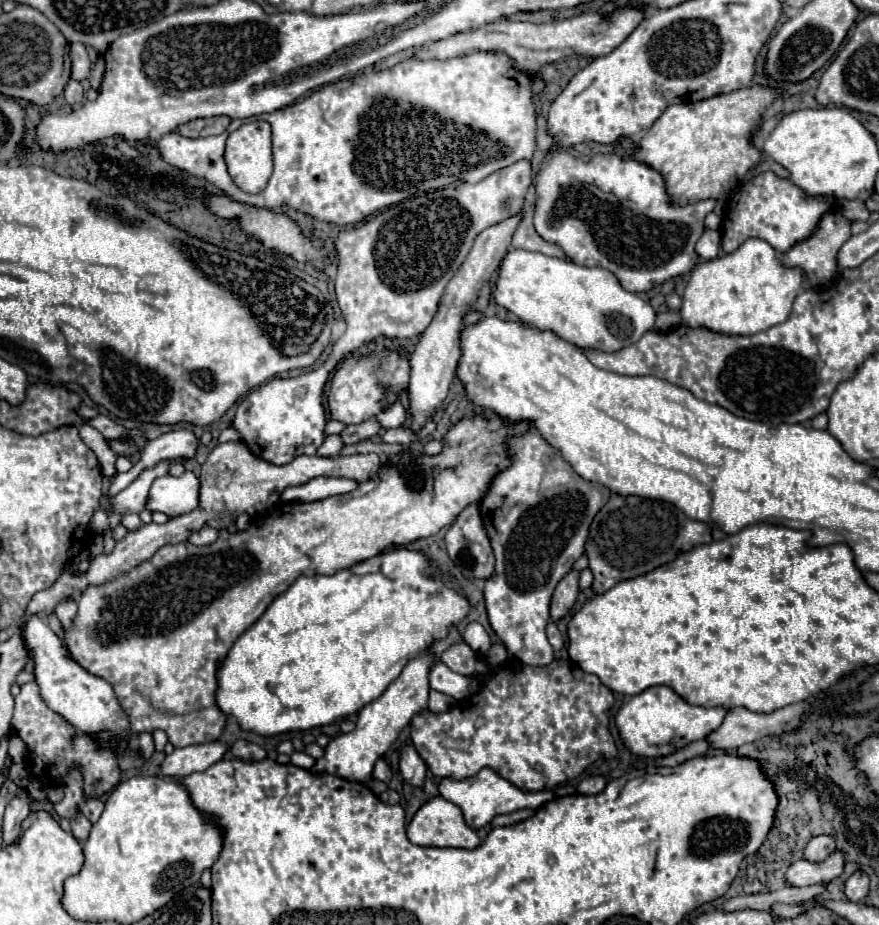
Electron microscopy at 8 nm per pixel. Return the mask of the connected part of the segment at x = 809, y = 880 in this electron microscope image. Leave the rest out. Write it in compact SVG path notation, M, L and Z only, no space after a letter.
M832 853L822 863L810 863L806 859L800 859L792 863L784 875L786 885L792 887L808 887L816 883L826 883L836 877L840 877L844 871L844 853Z

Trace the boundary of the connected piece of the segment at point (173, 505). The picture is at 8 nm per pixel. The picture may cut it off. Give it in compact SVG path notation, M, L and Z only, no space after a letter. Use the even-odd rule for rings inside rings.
M184 471L178 477L156 477L146 499L146 509L150 513L160 511L168 517L190 513L198 505L198 491L200 483L192 471Z

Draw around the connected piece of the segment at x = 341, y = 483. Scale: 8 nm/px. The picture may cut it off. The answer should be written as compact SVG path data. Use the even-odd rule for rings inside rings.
M314 477L312 481L298 485L298 487L288 487L284 493L280 493L282 501L322 501L332 495L342 495L350 493L358 487L356 481L352 479L332 479L332 477Z

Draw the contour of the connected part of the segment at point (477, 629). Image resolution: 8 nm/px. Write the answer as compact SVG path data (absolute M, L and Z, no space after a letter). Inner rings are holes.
M468 623L464 629L464 641L478 653L486 653L490 649L490 637L480 623Z

